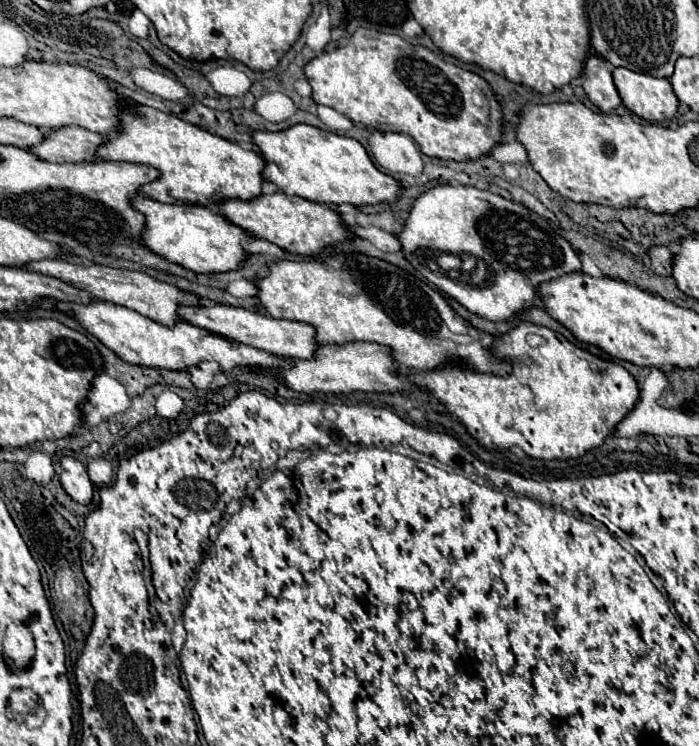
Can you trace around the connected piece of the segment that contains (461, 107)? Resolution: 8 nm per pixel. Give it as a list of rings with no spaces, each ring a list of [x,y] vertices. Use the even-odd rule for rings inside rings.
[[[361,27],[349,37],[347,45],[337,47],[333,51],[325,51],[323,55],[307,63],[305,77],[313,87],[315,103],[333,107],[341,115],[349,117],[353,123],[361,123],[375,129],[403,131],[411,135],[419,149],[429,157],[453,161],[477,159],[489,155],[501,141],[505,119],[489,83],[477,73],[445,63],[443,59],[439,67],[437,53],[421,45],[411,45],[405,39],[399,39],[397,35],[387,35]]]

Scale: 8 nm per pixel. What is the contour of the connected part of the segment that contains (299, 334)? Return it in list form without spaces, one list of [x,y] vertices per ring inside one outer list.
[[[179,305],[179,317],[195,327],[207,329],[215,335],[221,335],[225,339],[279,355],[279,357],[297,357],[297,359],[309,359],[313,351],[319,347],[315,339],[315,329],[311,325],[299,323],[299,321],[287,321],[287,319],[273,319],[269,315],[263,315],[259,311],[249,311],[241,307],[231,305]]]

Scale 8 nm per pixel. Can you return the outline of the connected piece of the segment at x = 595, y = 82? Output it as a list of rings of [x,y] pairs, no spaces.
[[[589,57],[585,61],[583,77],[581,77],[581,87],[589,101],[603,113],[611,113],[621,105],[621,97],[617,93],[617,87],[611,79],[609,65],[603,57]]]

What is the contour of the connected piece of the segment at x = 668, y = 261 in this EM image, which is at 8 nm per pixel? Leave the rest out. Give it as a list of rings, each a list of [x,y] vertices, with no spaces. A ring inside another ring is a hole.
[[[653,247],[649,249],[649,257],[651,257],[651,269],[657,275],[671,275],[673,271],[673,253],[667,247]]]

